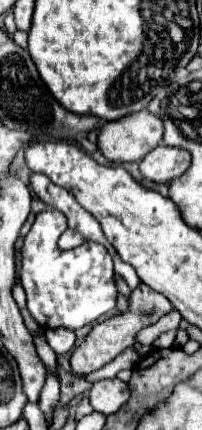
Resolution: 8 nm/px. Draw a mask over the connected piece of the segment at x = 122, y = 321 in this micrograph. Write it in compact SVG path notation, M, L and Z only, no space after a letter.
M141 284L139 288L135 288L135 300L131 300L131 306L129 306L127 312L123 312L119 316L113 316L113 318L107 318L105 322L95 324L93 330L85 336L85 340L79 346L75 346L75 350L71 354L71 370L79 376L85 376L93 370L103 368L105 364L115 360L115 356L119 356L125 348L135 344L135 334L141 328L155 324L161 316L165 316L171 310L173 310L173 306L163 294L159 294L159 292L151 290L149 286Z

